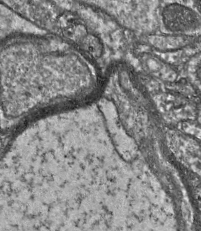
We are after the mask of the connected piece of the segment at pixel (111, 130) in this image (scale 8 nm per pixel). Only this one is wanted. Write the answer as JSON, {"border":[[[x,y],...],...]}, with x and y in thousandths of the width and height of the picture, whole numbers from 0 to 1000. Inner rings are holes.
{"border":[[[512,416],[478,446],[517,506],[527,554],[587,667],[632,701],[716,680],[716,662],[672,602],[627,571],[567,442]]]}

